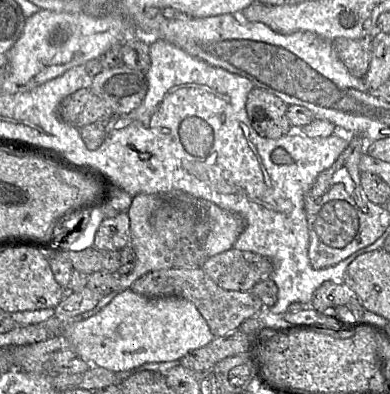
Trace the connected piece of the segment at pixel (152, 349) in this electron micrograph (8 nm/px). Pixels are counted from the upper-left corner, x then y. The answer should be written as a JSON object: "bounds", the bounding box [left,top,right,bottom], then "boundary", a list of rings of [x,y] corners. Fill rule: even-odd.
{"bounds":[59,289,215,372],"boundary":[[[126,289],[120,292],[96,315],[68,324],[59,335],[67,338],[74,347],[77,357],[91,365],[113,372],[127,371],[145,363],[180,360],[188,352],[206,347],[215,338],[195,305],[181,297],[147,298]]]}

